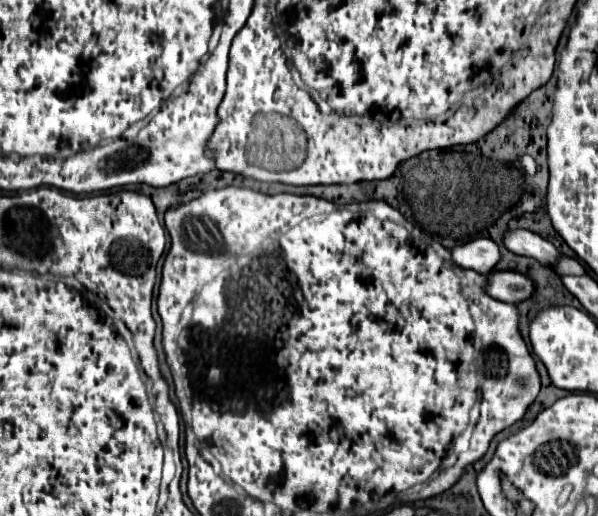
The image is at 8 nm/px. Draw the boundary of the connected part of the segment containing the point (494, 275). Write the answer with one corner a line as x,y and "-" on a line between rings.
492,271
488,273
488,295
504,303
522,303
532,297
534,281
516,271

